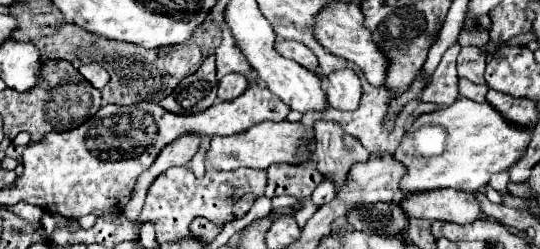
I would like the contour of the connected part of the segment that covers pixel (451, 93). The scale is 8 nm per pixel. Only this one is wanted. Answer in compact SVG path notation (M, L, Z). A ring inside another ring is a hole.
M453 44L441 58L437 70L431 76L431 82L425 86L421 100L423 102L437 102L441 106L449 106L457 100L457 54L461 50L461 44Z

